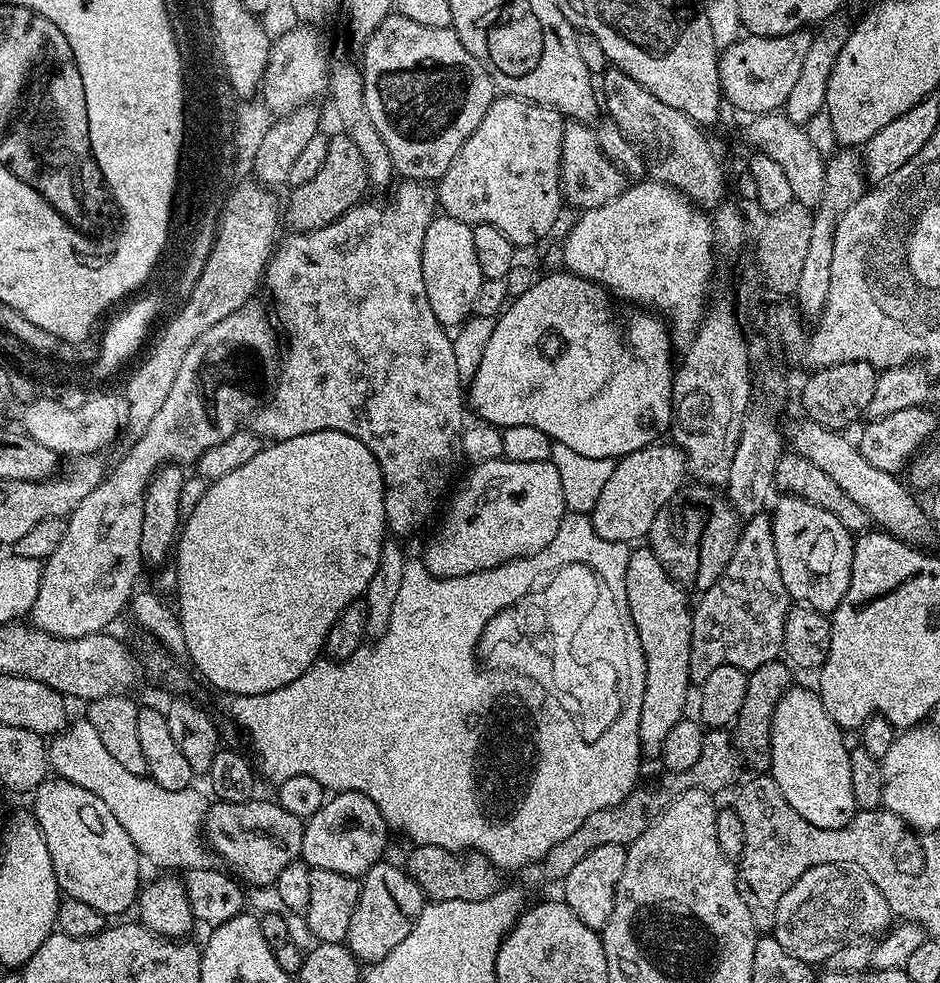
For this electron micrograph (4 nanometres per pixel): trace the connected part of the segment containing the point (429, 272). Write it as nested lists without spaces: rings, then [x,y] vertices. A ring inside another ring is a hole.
[[[440,214],[430,222],[422,242],[422,278],[426,282],[426,298],[430,298],[434,318],[445,326],[459,326],[472,316],[474,298],[485,279],[482,270],[478,270],[472,230],[473,225]]]

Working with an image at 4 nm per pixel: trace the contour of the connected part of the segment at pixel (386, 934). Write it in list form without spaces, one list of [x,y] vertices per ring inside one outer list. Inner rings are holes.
[[[389,862],[375,864],[360,880],[360,897],[354,906],[346,935],[347,948],[361,962],[375,962],[386,958],[419,918],[426,903],[423,891],[412,881],[403,867],[395,868]]]

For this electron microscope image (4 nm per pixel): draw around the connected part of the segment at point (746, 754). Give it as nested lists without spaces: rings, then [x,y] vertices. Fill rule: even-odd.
[[[777,658],[775,660],[771,660],[770,662],[766,662],[762,666],[758,666],[753,672],[748,673],[748,685],[746,686],[746,698],[742,701],[742,710],[738,710],[738,718],[736,719],[736,723],[731,725],[730,735],[732,738],[732,743],[735,744],[737,753],[742,761],[743,767],[753,768],[751,771],[756,774],[764,774],[771,769],[772,766],[772,719],[774,718],[774,710],[776,709],[776,701],[782,698],[782,694],[787,692],[790,685],[793,683],[792,675],[794,675],[793,669],[789,667],[787,663],[783,659]]]

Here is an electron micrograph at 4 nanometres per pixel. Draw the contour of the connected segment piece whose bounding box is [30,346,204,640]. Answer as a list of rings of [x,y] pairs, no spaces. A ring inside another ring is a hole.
[[[196,347],[186,350],[186,358],[182,358],[182,370],[178,370],[178,378],[174,378],[174,386],[162,402],[162,410],[150,422],[144,435],[135,441],[136,445],[128,452],[124,464],[109,471],[97,488],[90,490],[82,502],[72,511],[66,520],[66,534],[62,542],[50,558],[43,561],[42,582],[38,590],[38,598],[30,613],[30,620],[41,632],[52,636],[82,638],[95,632],[105,631],[120,616],[120,611],[127,609],[137,591],[136,579],[140,576],[142,561],[140,543],[142,542],[142,504],[144,491],[156,469],[171,462],[180,452],[188,452],[188,456],[200,456],[204,452],[204,444],[196,440],[200,436],[200,416],[196,416],[196,392],[192,392],[192,376],[196,376]]]

